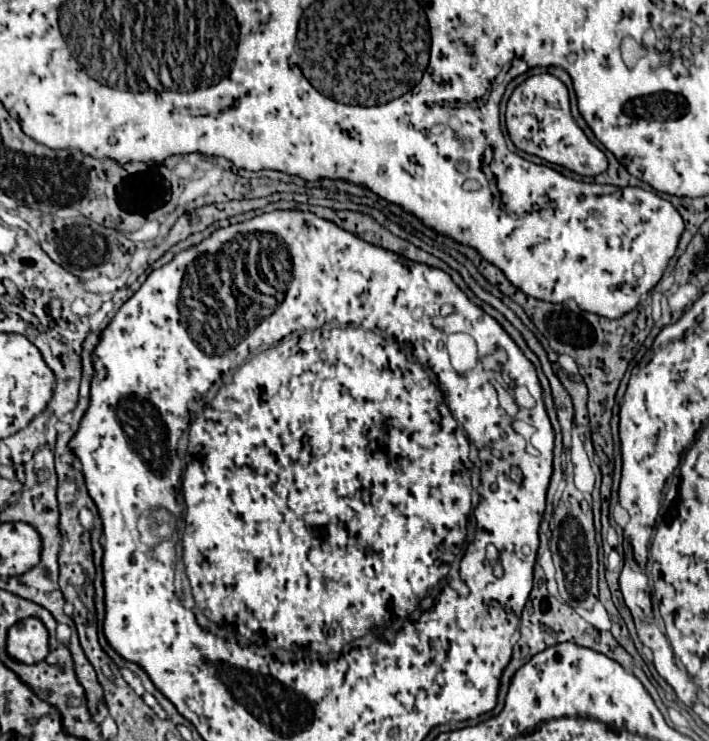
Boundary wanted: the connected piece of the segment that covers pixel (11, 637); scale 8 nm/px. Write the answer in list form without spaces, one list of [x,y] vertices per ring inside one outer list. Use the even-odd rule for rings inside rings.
[[[23,619],[9,629],[7,635],[7,653],[11,659],[25,665],[35,665],[43,661],[49,653],[49,635],[45,625],[39,619]]]

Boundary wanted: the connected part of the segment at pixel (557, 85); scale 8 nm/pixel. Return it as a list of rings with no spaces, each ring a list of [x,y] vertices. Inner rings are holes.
[[[541,73],[525,79],[507,101],[507,133],[513,145],[525,153],[537,155],[549,163],[567,167],[579,175],[599,175],[607,169],[607,157],[597,149],[571,117],[569,91],[561,79]]]

